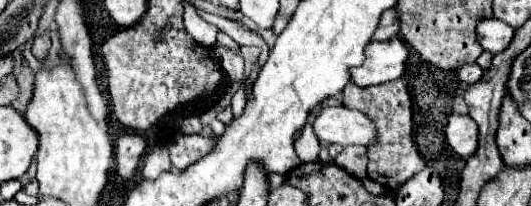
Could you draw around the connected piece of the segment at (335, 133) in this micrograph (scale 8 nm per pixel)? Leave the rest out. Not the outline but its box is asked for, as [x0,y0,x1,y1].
[315,106,377,146]

